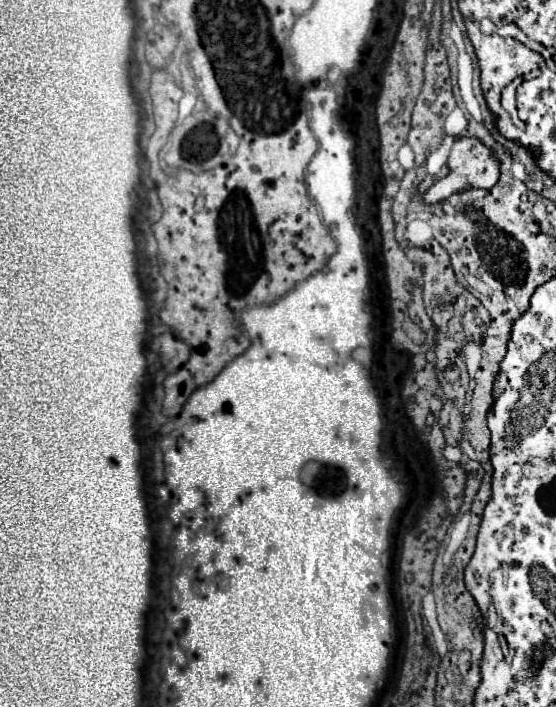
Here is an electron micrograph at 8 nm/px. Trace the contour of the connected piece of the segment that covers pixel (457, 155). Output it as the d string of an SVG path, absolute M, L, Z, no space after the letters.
M455 137L451 151L449 151L449 169L451 173L443 179L439 179L425 195L423 201L427 203L439 203L443 197L449 197L457 191L463 191L465 187L483 187L489 189L499 181L499 163L497 157L493 157L493 153L489 153L489 149L477 139L477 137Z

